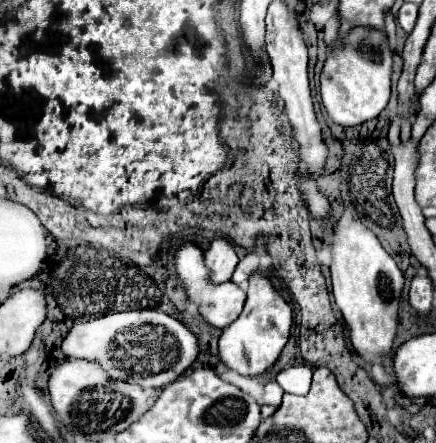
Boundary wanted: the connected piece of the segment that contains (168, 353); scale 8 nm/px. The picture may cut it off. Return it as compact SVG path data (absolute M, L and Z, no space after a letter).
M159 310L113 312L83 324L75 324L61 342L67 358L91 360L105 368L115 380L139 384L143 388L163 388L183 374L197 358L197 338L173 316Z

